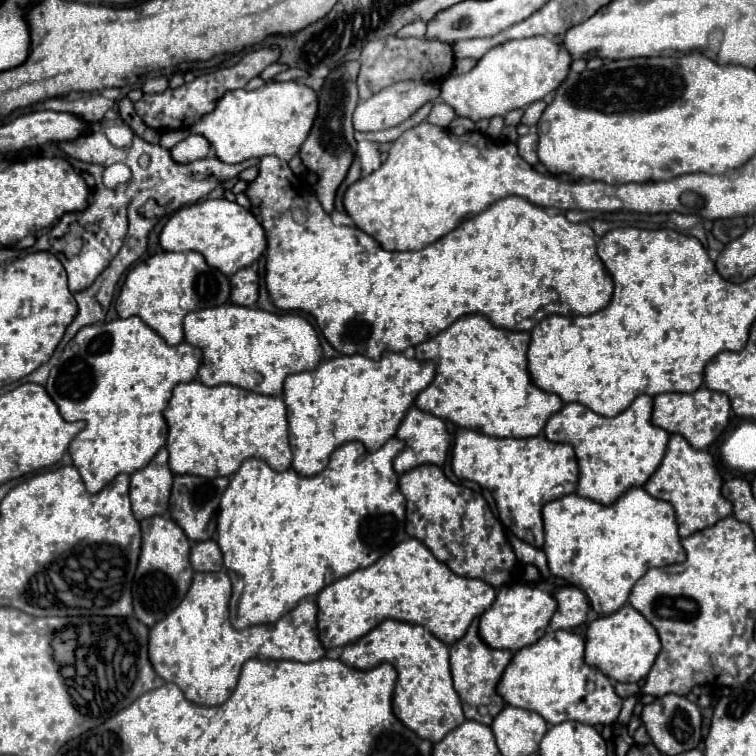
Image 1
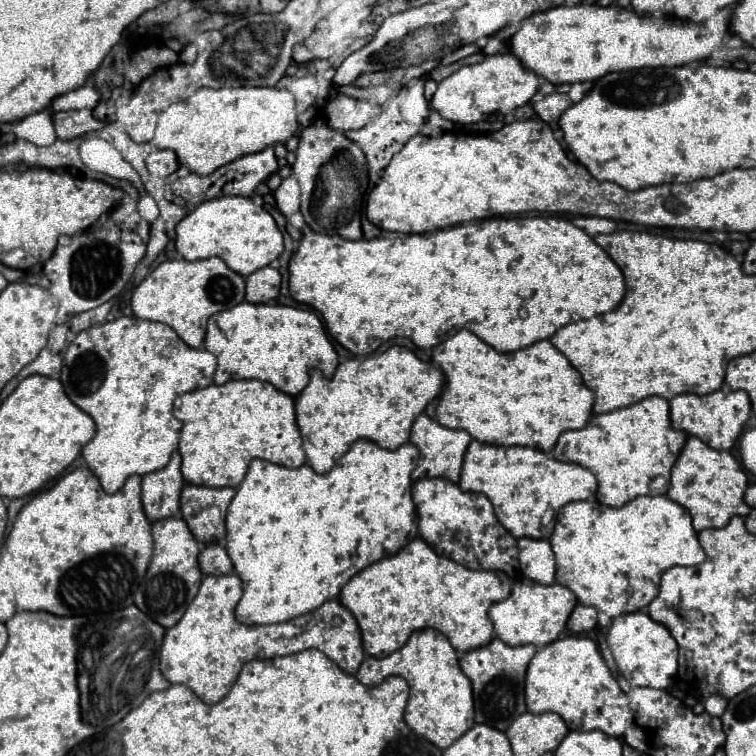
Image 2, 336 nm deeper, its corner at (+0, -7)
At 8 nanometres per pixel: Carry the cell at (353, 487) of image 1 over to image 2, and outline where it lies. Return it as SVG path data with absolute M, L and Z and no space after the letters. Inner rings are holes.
M367 439L355 441L353 447L341 457L341 463L335 465L329 473L323 473L323 475L315 473L307 465L289 469L289 467L275 465L275 463L269 463L269 461L263 461L263 459L253 459L251 465L249 465L249 471L247 471L247 475L243 479L243 483L237 487L237 495L233 497L233 501L231 501L229 509L227 509L227 517L225 517L225 523L227 523L227 543L225 543L225 549L227 549L227 555L233 561L235 573L243 581L243 597L241 597L241 601L235 607L237 619L241 623L245 623L245 625L267 625L267 623L291 621L291 619L295 619L299 615L315 611L327 599L337 597L341 587L355 573L359 573L367 565L371 565L371 563L375 563L375 561L379 561L379 559L383 559L383 557L387 557L391 553L397 553L413 537L417 537L417 513L415 513L415 505L413 505L413 499L411 499L411 491L409 491L411 489L411 471L415 469L417 459L419 459L419 451L417 451L417 447L413 447L413 443L405 443L399 449L389 451L389 449L383 449L377 443L367 441Z

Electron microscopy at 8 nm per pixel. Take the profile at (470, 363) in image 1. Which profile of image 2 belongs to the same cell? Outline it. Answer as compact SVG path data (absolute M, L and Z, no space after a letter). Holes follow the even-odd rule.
M461 329L441 345L433 347L431 359L447 379L439 397L435 419L449 429L465 429L477 441L493 445L527 445L549 453L555 449L555 443L563 431L579 429L591 417L595 401L591 387L581 381L579 371L559 349L555 349L549 339L541 339L515 353L499 353L481 341L473 331Z

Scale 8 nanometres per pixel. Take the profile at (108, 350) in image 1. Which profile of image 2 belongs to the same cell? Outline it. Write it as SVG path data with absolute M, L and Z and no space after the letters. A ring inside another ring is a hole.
M119 317L81 331L75 341L69 343L63 357L59 381L65 393L79 409L91 415L97 425L95 437L83 447L83 457L105 493L117 493L133 473L145 475L169 463L171 453L179 445L179 431L183 425L173 417L173 401L187 391L211 385L217 369L217 357L211 351L203 347L193 349L183 343L169 325L139 317Z

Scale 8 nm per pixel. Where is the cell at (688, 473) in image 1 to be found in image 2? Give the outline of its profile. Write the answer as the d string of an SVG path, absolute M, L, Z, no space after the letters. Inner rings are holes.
M689 437L677 463L671 469L671 483L667 497L691 513L693 529L699 533L707 527L725 527L733 515L747 515L749 507L743 503L747 489L747 475L731 457L729 451L711 449L697 437Z

